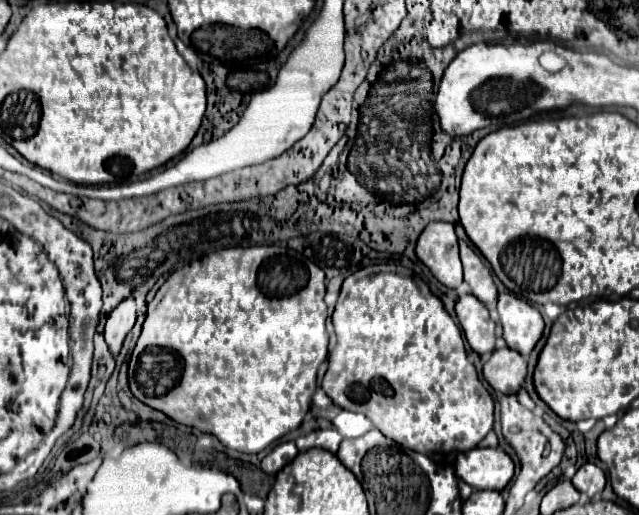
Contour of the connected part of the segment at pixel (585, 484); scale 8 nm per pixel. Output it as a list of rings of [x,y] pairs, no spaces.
[[[584,463],[584,465],[576,471],[572,483],[574,483],[574,487],[576,487],[580,493],[584,493],[586,497],[592,499],[594,495],[602,493],[602,489],[604,489],[604,485],[606,485],[606,477],[604,477],[604,471],[602,471],[600,467],[596,467],[596,465],[592,465],[592,463]]]

